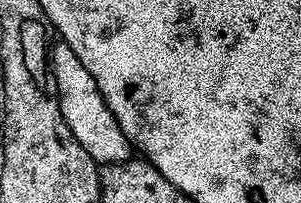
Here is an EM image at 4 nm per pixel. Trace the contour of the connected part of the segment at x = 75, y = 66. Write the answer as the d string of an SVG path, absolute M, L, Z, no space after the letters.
M57 43L54 49L52 46L51 77L52 73L53 81L57 84L57 106L67 127L71 127L71 135L79 139L79 147L83 147L83 151L87 151L87 155L91 155L91 159L101 167L130 160L135 153L134 147L127 135L123 135L123 127L119 127L115 115L111 115L111 107L107 107L103 99L99 83L91 79L91 71L83 67L79 55L75 55L75 51L64 43Z

